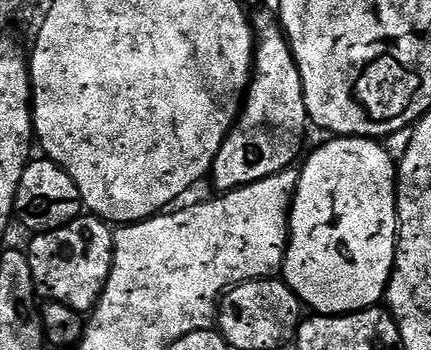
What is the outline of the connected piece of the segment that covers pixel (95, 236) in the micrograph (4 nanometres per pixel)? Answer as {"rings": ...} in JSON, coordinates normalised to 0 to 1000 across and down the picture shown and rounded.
{"rings":[[[195,611],[132,657],[70,680],[72,700],[60,700],[58,717],[67,771],[77,771],[84,837],[121,869],[148,869],[186,897],[209,894],[227,869],[258,780],[267,717],[260,643],[218,611]]]}

